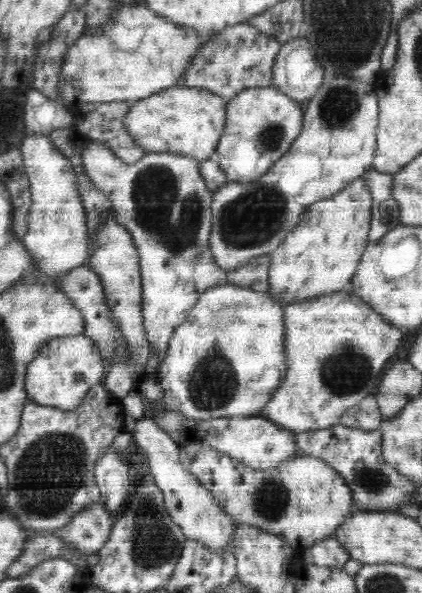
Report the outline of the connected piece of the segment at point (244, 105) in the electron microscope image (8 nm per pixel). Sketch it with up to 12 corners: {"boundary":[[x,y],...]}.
{"boundary":[[274,86],[226,105],[213,158],[250,183],[303,131],[303,104]]}

